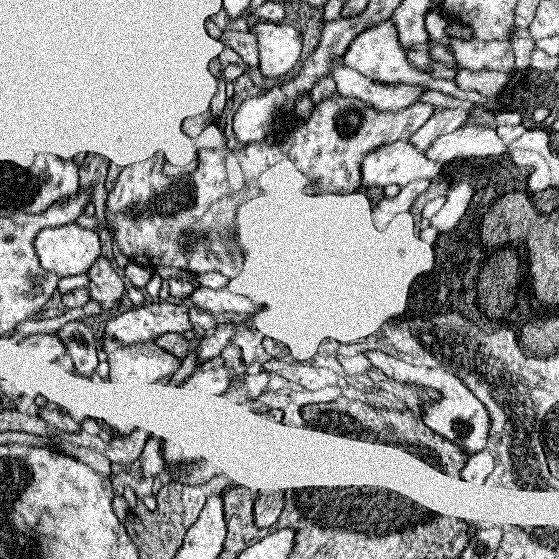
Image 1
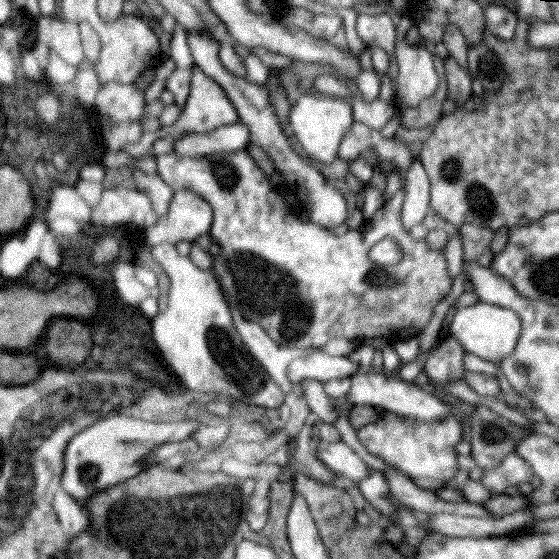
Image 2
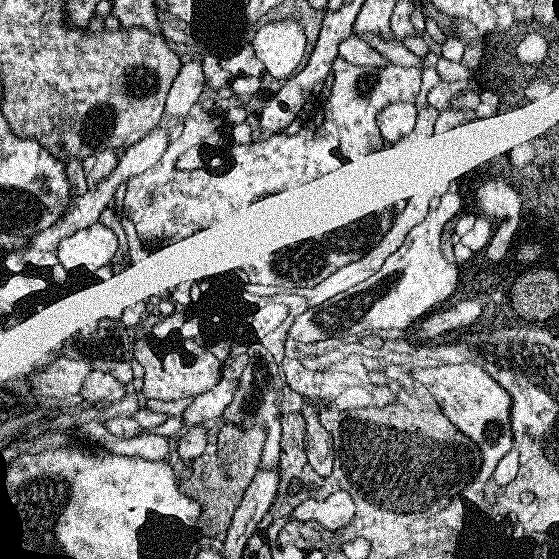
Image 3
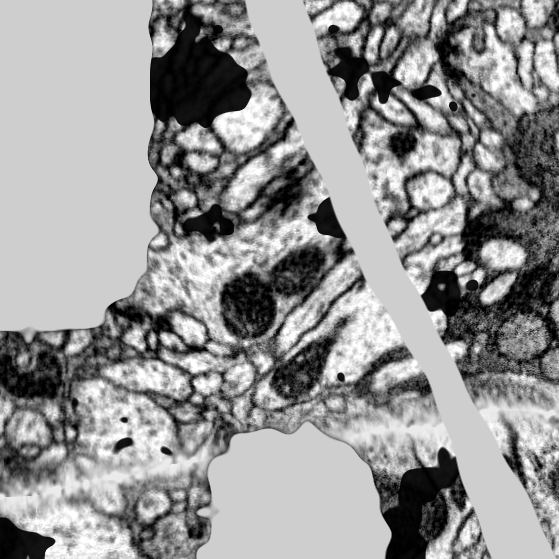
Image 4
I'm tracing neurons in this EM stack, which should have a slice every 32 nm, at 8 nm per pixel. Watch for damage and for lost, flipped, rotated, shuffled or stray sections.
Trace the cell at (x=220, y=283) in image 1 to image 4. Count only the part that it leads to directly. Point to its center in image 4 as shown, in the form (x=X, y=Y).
(x=193, y=333)

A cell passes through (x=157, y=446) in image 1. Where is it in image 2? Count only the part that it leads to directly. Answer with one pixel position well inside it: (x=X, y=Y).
(x=373, y=489)

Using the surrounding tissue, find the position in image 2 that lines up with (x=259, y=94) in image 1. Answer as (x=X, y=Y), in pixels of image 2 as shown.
(x=329, y=181)

